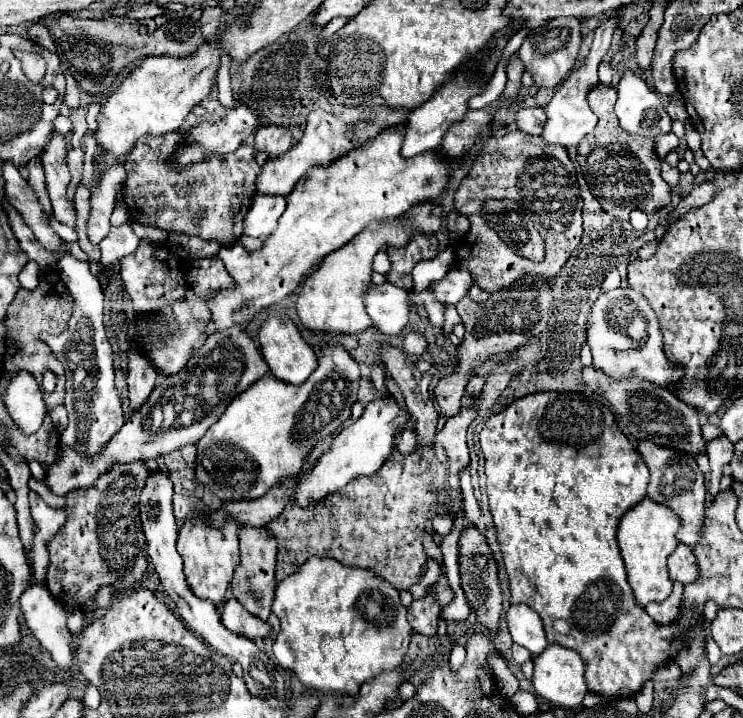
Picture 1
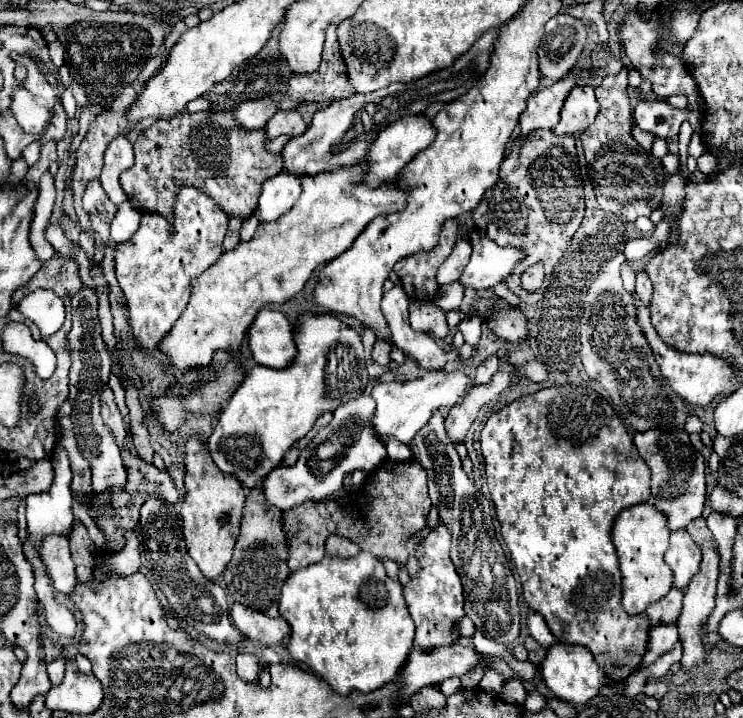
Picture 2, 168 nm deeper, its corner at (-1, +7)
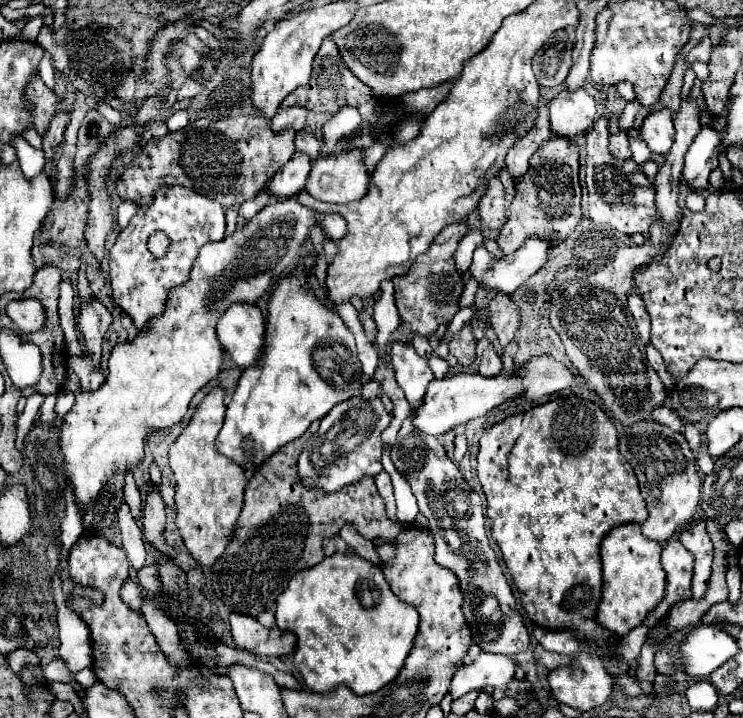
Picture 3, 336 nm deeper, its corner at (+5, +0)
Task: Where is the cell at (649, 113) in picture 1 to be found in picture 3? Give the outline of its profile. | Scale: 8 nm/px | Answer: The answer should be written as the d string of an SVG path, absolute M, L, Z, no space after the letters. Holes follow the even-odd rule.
M661 109L643 119L643 125L639 129L629 131L631 137L643 139L647 147L653 153L665 155L671 149L675 127L673 127L673 111L671 109Z

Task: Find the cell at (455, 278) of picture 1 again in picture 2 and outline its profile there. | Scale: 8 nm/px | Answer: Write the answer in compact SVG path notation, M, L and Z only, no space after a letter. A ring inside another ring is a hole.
M477 230L471 234L473 254L461 276L461 284L465 288L493 288L501 284L507 276L513 274L513 268L525 260L525 252L511 246L497 246L491 238L487 238L485 230Z

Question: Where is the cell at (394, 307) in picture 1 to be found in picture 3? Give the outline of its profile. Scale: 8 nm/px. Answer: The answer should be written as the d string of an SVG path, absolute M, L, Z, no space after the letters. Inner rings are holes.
M393 343L391 365L395 369L397 383L405 391L405 397L409 399L411 407L419 407L425 395L425 387L433 379L429 357L421 357L413 345Z

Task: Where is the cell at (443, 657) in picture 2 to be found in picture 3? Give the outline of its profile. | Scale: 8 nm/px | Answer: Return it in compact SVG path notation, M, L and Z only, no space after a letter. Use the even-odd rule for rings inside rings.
M481 653L473 663L457 665L449 693L453 695L453 699L459 699L473 689L483 689L483 687L505 689L507 683L513 679L513 673L515 673L513 657Z

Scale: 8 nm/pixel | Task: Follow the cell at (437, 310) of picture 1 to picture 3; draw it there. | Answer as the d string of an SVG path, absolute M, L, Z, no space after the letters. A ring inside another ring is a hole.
M473 229L459 241L459 247L457 247L457 251L455 251L455 267L457 267L457 271L465 273L465 271L469 269L473 251L475 251L475 247L481 245L481 243L483 243L481 231L473 231Z

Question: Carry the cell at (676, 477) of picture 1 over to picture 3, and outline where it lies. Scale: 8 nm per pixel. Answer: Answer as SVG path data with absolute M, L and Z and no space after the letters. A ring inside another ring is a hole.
M641 421L623 431L619 449L623 457L633 465L639 479L641 495L647 503L649 517L641 525L645 537L665 543L667 539L689 527L701 501L701 475L683 433L671 431L657 421Z

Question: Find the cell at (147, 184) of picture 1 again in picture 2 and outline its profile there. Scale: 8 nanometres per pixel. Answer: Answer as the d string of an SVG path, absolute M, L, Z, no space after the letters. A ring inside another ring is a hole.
M207 110L197 114L183 112L163 118L137 136L137 142L133 144L135 164L121 174L121 186L137 210L157 212L171 220L171 206L179 188L185 184L181 178L207 178L211 186L219 188L219 206L227 212L227 216L245 220L257 210L261 184L283 170L281 154L271 154L265 150L267 140L265 130L245 130L241 124L237 124L231 110ZM211 138L221 138L223 142L223 172L207 170L203 166L203 162L209 158L213 142Z

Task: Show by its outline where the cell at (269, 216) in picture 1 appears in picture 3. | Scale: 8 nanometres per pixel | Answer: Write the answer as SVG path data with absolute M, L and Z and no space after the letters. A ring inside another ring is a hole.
M295 153L289 159L289 163L283 165L281 171L277 171L277 175L265 185L265 191L271 197L271 203L297 195L305 187L309 171L311 171L309 155Z

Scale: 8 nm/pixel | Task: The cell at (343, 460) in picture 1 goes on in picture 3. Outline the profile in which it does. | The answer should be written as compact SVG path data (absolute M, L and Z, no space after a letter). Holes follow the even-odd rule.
M451 373L443 379L433 379L425 391L425 403L417 411L413 411L411 421L417 429L429 433L429 435L443 435L451 429L455 429L461 423L467 423L469 419L481 417L493 407L501 405L507 399L515 399L523 391L521 381L511 373L501 373L497 377L483 377L479 373Z

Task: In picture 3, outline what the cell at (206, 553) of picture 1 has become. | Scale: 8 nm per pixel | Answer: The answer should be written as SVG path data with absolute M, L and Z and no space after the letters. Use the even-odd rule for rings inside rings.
M215 389L201 401L197 413L191 417L189 425L169 449L169 463L177 481L175 523L187 551L203 567L211 567L229 545L231 537L227 533L233 533L235 529L243 505L243 491L247 485L243 469L231 459L219 455L215 449L215 437L221 431L223 417L225 393L221 389Z

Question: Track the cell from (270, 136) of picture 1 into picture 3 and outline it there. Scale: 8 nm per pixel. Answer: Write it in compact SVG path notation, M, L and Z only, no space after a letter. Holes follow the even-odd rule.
M289 107L285 111L277 111L277 115L271 119L271 127L273 131L283 131L287 127L293 127L295 131L301 131L305 127L305 117L307 111L301 107Z

